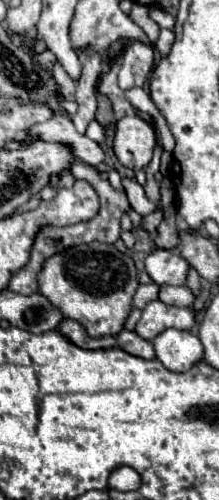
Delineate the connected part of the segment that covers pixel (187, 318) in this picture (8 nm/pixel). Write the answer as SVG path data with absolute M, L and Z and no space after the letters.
M159 299L151 301L145 309L143 315L135 327L135 333L141 339L155 339L155 335L163 333L165 329L191 329L195 325L195 315L191 309L185 307L173 307L165 305Z

